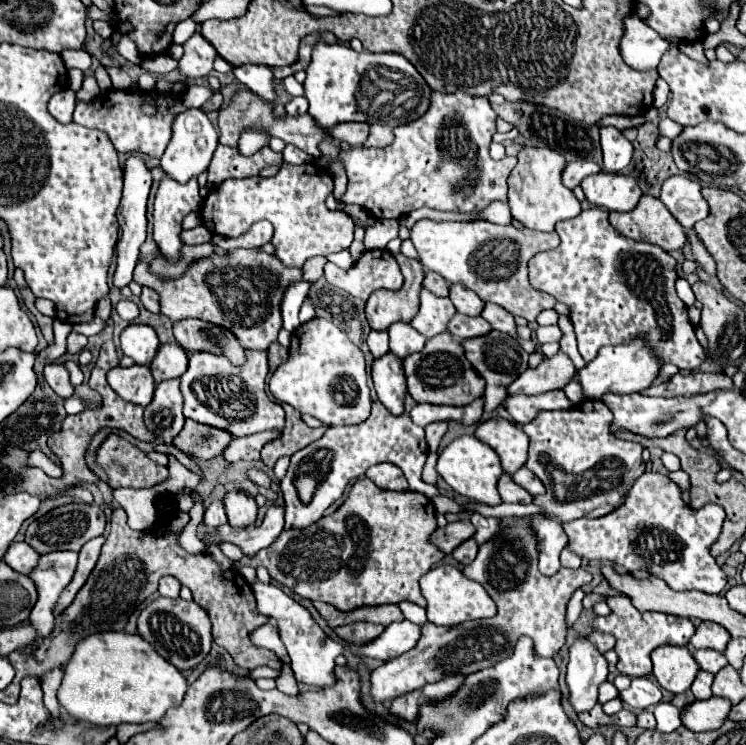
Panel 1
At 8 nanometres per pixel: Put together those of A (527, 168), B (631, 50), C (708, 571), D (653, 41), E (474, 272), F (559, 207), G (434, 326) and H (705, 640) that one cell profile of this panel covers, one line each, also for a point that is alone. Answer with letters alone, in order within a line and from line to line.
A F
B D
C
E
G
H

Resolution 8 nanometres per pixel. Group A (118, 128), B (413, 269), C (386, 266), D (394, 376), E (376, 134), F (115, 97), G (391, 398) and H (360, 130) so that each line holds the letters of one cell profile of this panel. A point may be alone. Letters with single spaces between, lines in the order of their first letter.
A F
B
C
D G
E
H

